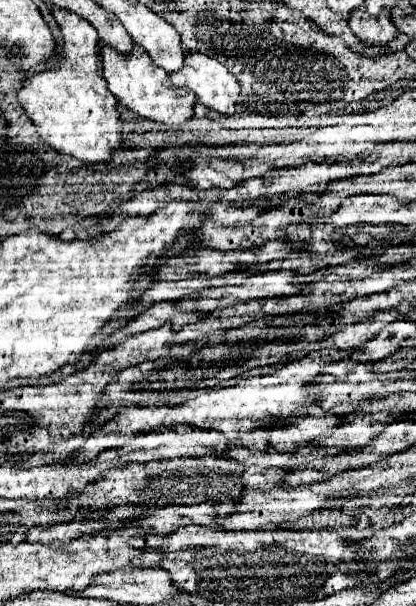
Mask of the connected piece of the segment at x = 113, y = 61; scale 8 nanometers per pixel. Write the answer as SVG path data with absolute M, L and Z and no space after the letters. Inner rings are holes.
M104 45L100 55L102 55L104 79L108 83L108 89L132 113L136 113L136 115L140 115L144 119L156 121L156 123L170 125L170 127L182 125L188 119L192 119L192 107L194 107L196 97L186 89L174 87L170 83L170 79L168 79L168 73L164 69L156 67L142 47L134 45L134 49L128 55L124 55L124 53L118 53L116 49Z

